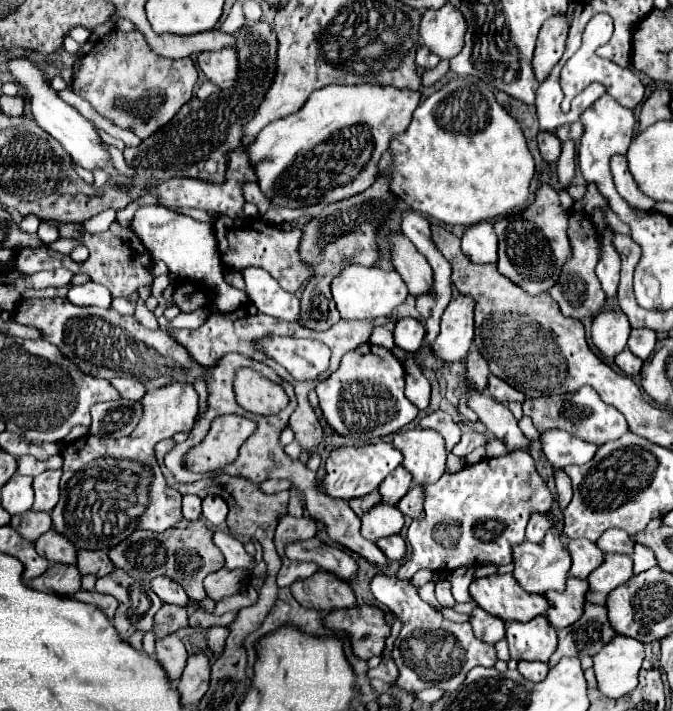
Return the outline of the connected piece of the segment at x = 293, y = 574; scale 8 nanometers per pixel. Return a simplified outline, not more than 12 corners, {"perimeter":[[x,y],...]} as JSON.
{"perimeter":[[282,559],[278,587],[290,587],[318,571],[314,563]]}

